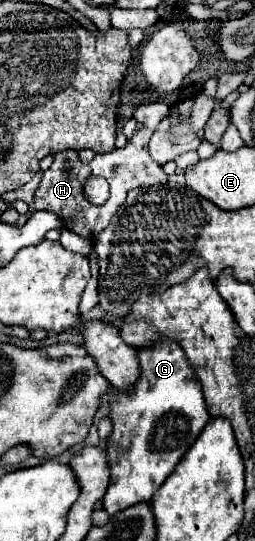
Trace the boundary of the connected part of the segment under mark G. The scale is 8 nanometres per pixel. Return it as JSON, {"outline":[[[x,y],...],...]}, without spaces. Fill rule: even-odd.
{"outline":[[[161,340],[159,344],[153,344],[147,350],[139,350],[139,362],[141,362],[141,378],[137,380],[135,388],[131,392],[119,392],[117,402],[111,408],[113,434],[107,438],[111,482],[103,496],[103,508],[109,516],[113,516],[119,510],[125,510],[129,506],[135,506],[139,502],[149,502],[151,496],[155,494],[155,490],[175,470],[177,462],[191,448],[191,444],[197,440],[203,426],[211,418],[207,414],[207,404],[203,400],[199,380],[195,378],[195,372],[191,370],[191,366],[177,342]]]}

